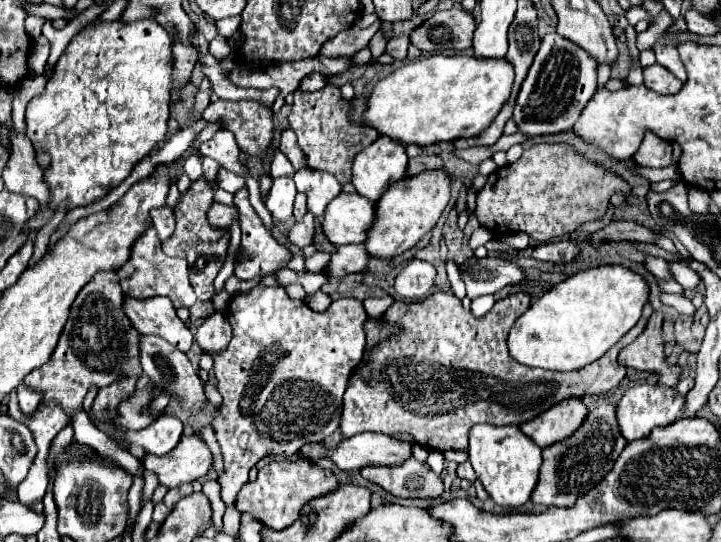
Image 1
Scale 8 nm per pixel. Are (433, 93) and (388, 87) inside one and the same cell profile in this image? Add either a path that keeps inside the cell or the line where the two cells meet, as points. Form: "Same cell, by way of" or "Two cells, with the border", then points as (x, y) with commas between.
Same cell, by way of (410, 86)

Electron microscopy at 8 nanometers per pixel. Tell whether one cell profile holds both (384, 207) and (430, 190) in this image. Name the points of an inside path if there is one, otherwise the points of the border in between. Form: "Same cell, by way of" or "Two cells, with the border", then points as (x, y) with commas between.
Same cell, by way of (409, 203)

